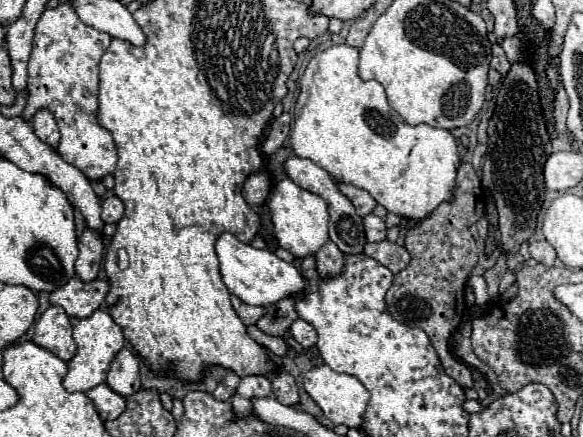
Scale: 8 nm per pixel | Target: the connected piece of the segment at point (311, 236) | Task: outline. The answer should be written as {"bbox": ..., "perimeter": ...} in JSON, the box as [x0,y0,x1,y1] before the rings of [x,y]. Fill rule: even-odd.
{"bbox":[268,177,328,257],"perimeter":[[[286,177],[276,185],[268,207],[272,213],[274,235],[280,247],[290,251],[294,257],[310,257],[328,241],[328,207],[324,199],[298,187],[292,179]]]}

